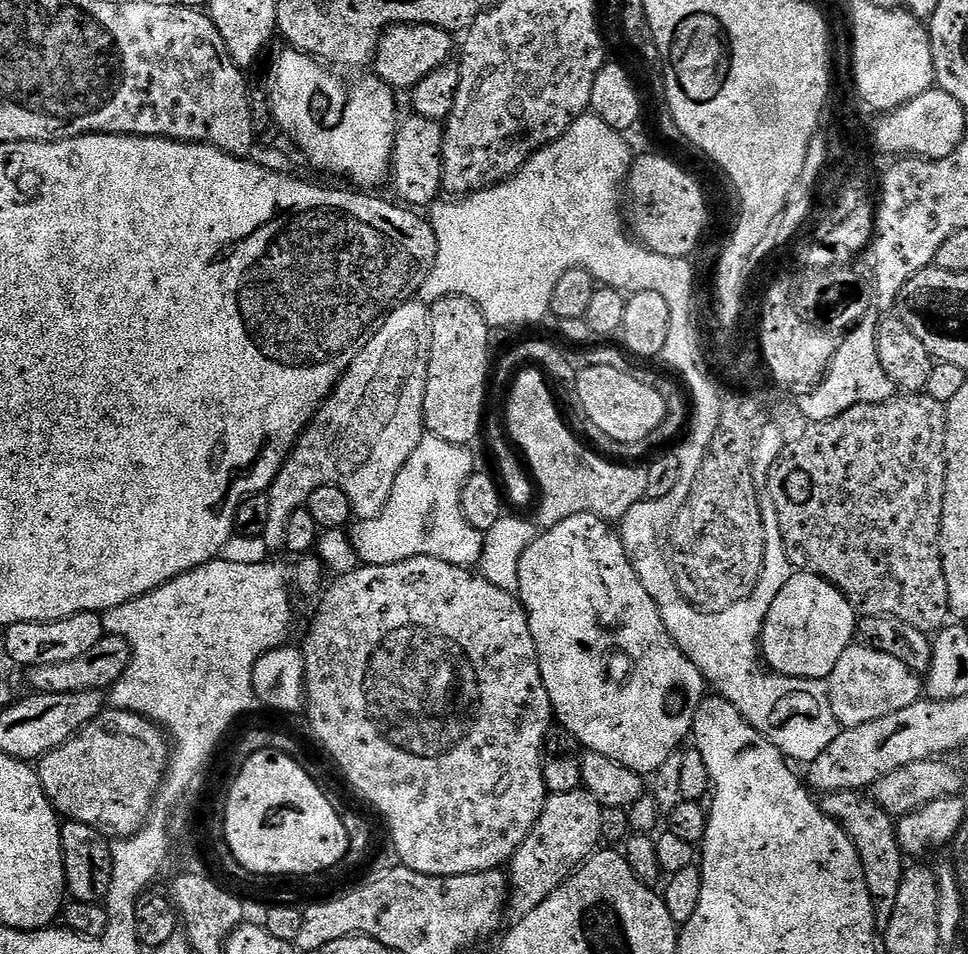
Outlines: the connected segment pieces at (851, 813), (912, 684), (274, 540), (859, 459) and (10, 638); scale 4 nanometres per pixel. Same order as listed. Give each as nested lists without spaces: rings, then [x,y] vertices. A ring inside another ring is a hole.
[[[829,792],[819,801],[820,809],[839,824],[840,829],[852,840],[853,847],[864,871],[866,886],[875,908],[877,921],[886,922],[895,914],[894,902],[898,902],[898,886],[906,871],[906,856],[896,839],[897,825],[877,804],[863,800],[860,792]]]
[[[859,642],[853,643],[842,658],[838,658],[826,683],[830,710],[834,710],[834,718],[841,729],[862,726],[886,718],[886,714],[898,714],[898,710],[906,710],[906,706],[915,704],[922,696],[921,677],[912,672],[910,666],[898,662],[898,658],[890,658],[890,654],[870,650]]]
[[[405,299],[396,305],[391,312],[385,315],[380,321],[378,327],[365,340],[360,353],[354,358],[354,362],[345,370],[344,375],[340,377],[340,383],[333,388],[328,399],[321,403],[320,408],[315,416],[308,421],[308,426],[304,433],[296,441],[296,447],[292,449],[292,453],[284,460],[284,465],[280,467],[280,473],[274,478],[271,488],[268,489],[266,495],[270,502],[270,518],[266,518],[266,526],[264,527],[263,539],[269,550],[280,550],[284,547],[284,531],[286,530],[286,522],[290,522],[290,514],[294,510],[305,507],[310,498],[310,494],[314,494],[316,488],[321,488],[329,484],[338,490],[342,490],[342,494],[346,494],[346,498],[350,498],[350,506],[357,521],[369,520],[370,518],[378,518],[378,514],[382,514],[383,508],[386,506],[387,500],[390,498],[391,490],[394,489],[395,479],[398,478],[399,472],[406,466],[407,460],[415,452],[415,448],[426,437],[426,429],[424,426],[424,391],[426,390],[426,378],[428,377],[428,308],[420,305],[418,301]]]
[[[920,394],[915,398],[904,399],[908,400],[897,399],[895,402],[885,403],[882,408],[884,416],[845,414],[828,424],[808,424],[805,432],[797,440],[789,439],[780,449],[780,457],[767,469],[766,487],[782,534],[786,558],[795,571],[809,572],[830,581],[850,601],[861,617],[888,616],[892,620],[906,622],[922,633],[935,634],[950,620],[946,576],[938,555],[944,501],[944,427],[948,414],[945,405],[930,395]]]
[[[79,612],[73,616],[67,616],[61,620],[51,620],[50,622],[18,622],[7,625],[4,632],[4,652],[16,664],[24,664],[25,669],[37,668],[43,664],[53,664],[54,662],[70,662],[70,658],[79,658],[86,654],[105,636],[103,619],[94,612]]]

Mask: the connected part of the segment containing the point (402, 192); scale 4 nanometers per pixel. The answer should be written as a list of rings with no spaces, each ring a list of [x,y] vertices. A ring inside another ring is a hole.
[[[415,114],[409,115],[409,117],[408,120],[401,121],[393,135],[390,184],[393,184],[398,196],[396,198],[401,203],[412,208],[419,208],[418,206],[425,206],[426,208],[436,202],[443,189],[441,178],[441,154],[444,147],[443,127],[437,121],[424,119]]]

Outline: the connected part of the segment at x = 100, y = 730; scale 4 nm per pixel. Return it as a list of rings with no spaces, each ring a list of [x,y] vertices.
[[[105,710],[100,713],[96,719],[91,720],[81,732],[77,732],[75,736],[71,736],[65,744],[58,746],[52,752],[48,752],[45,756],[41,756],[38,761],[38,775],[40,784],[44,788],[48,801],[52,803],[52,807],[56,809],[61,817],[67,818],[69,821],[85,823],[86,826],[94,827],[103,834],[116,840],[125,840],[127,836],[132,836],[139,832],[141,828],[149,823],[148,815],[152,812],[152,803],[155,802],[156,796],[161,795],[164,786],[164,777],[168,774],[168,765],[170,763],[170,740],[162,731],[159,724],[151,721],[146,716],[141,716],[139,711],[121,712],[119,710]]]

